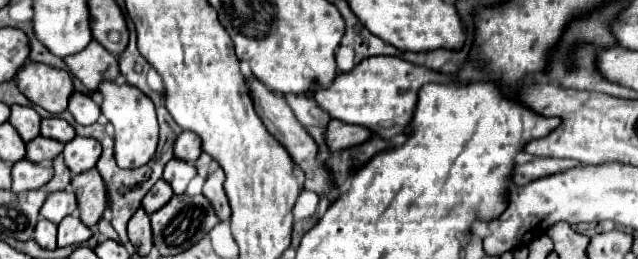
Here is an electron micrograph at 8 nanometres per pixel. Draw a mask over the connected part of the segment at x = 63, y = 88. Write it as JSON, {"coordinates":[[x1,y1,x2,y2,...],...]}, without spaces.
{"coordinates":[[32,61,18,71,18,87,34,105,40,105,52,115,66,111,68,99,74,93,68,71]]}

